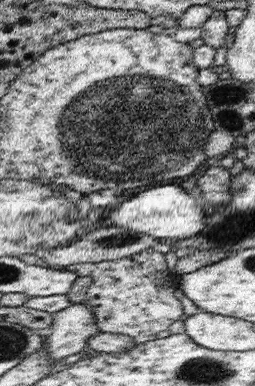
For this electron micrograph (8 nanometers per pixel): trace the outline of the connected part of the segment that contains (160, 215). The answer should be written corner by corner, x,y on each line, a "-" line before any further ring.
167,182
158,187
136,194
130,200
120,202
117,208
102,220
105,227
121,227
132,232
142,232
149,234
158,240
185,239
197,235
206,228
209,210
204,210
200,201
196,197
190,197
182,186
177,186
175,182

